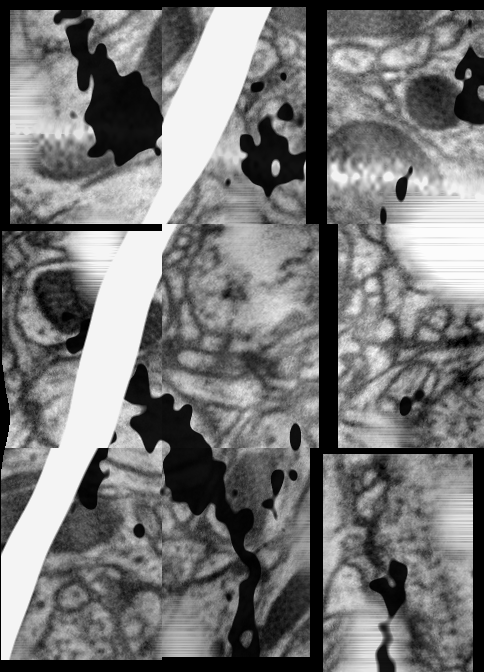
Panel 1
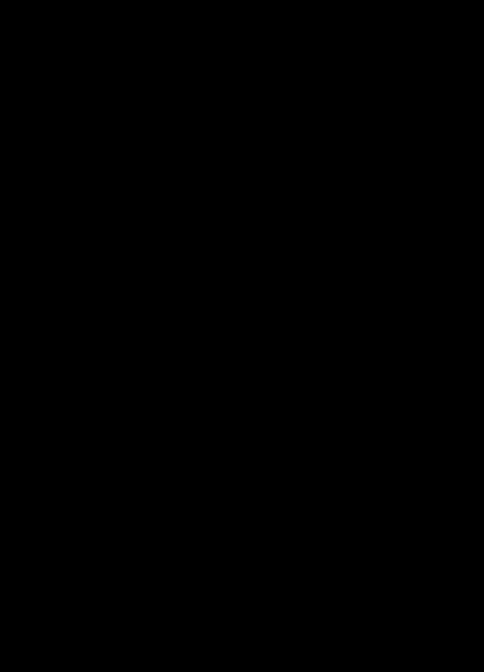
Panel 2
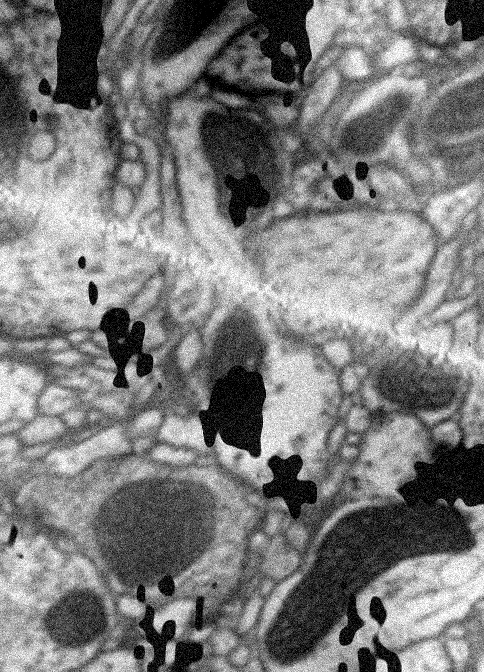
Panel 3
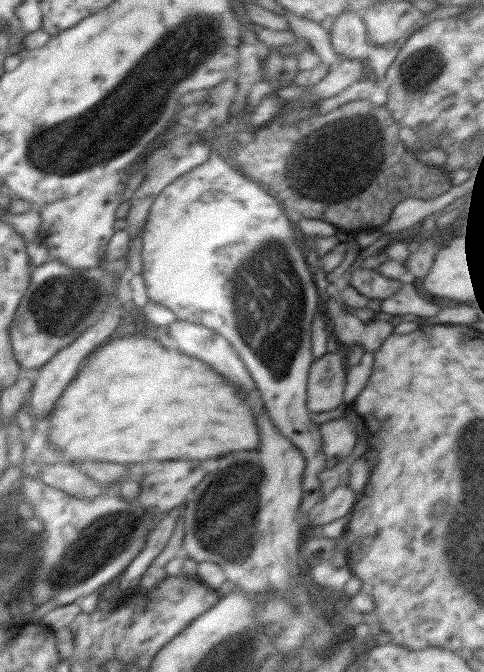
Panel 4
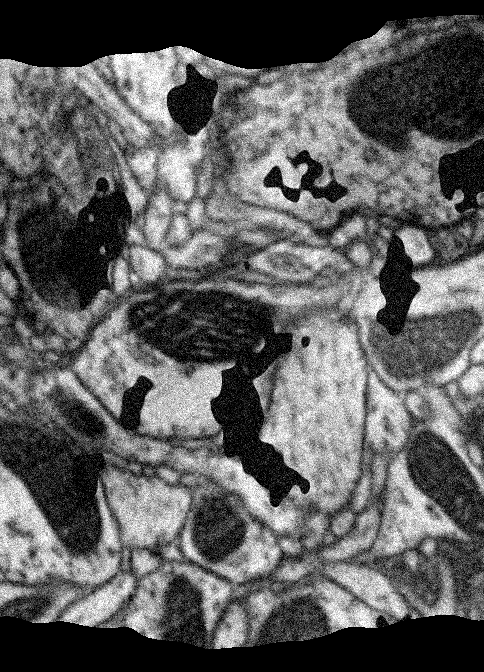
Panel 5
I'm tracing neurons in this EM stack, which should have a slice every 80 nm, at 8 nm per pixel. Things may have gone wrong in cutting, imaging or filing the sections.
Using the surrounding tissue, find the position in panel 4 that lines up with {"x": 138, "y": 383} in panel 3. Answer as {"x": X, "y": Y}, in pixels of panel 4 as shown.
{"x": 351, "y": 291}

